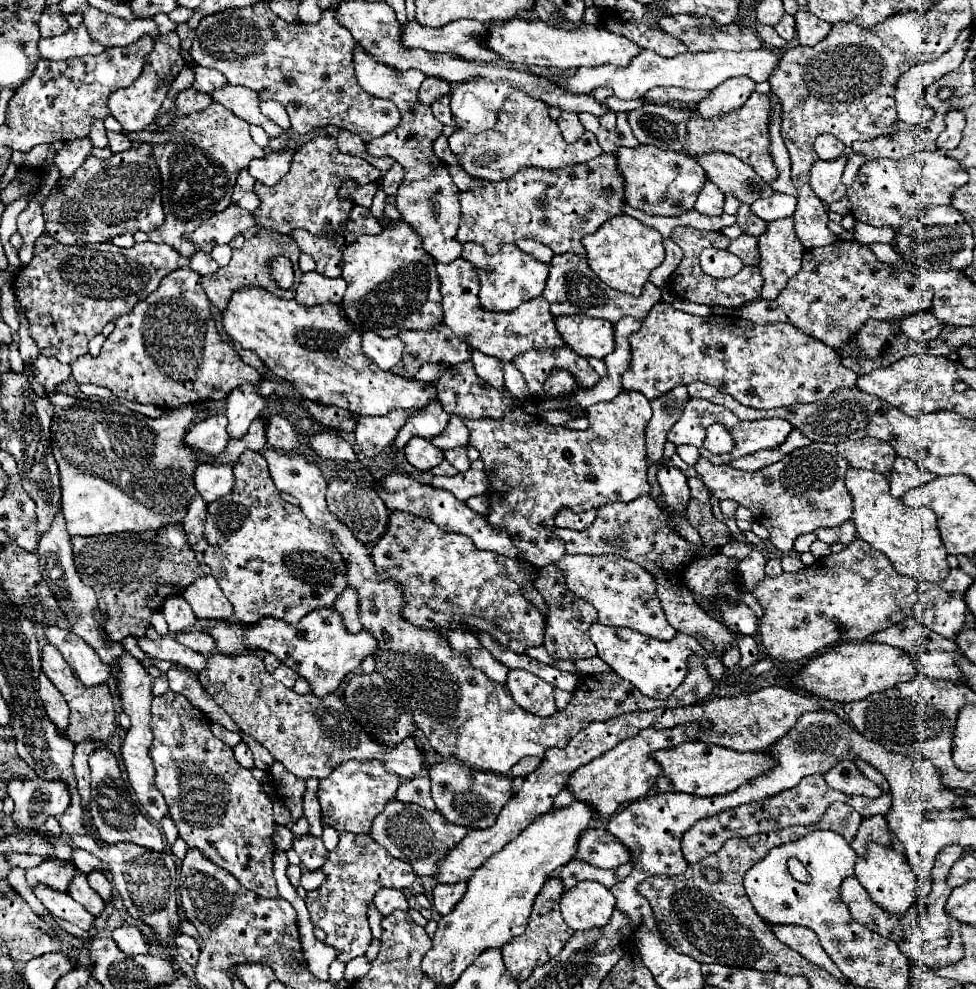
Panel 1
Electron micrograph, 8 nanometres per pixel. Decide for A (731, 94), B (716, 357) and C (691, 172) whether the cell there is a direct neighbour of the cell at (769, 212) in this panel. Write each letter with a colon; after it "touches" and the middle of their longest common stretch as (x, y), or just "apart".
A: apart
B: apart
C: apart

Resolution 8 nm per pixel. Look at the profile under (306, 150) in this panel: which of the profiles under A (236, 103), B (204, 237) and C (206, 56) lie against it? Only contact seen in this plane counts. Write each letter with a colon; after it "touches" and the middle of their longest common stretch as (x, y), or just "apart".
A: apart
B: touches (254, 219)
C: touches (331, 124)

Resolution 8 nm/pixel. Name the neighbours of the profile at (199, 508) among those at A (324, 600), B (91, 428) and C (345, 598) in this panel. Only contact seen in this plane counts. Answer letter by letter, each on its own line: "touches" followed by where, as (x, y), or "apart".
A: touches (203, 529)
B: touches (187, 507)
C: apart

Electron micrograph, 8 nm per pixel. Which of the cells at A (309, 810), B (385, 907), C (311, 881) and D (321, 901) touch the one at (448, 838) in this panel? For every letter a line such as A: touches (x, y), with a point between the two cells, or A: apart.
A: apart
B: apart
C: apart
D: touches (393, 856)

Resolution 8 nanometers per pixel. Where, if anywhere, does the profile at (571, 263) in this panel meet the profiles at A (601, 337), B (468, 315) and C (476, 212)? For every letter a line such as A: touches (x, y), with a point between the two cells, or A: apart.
A: touches (586, 315)
B: touches (549, 305)
C: touches (570, 252)

